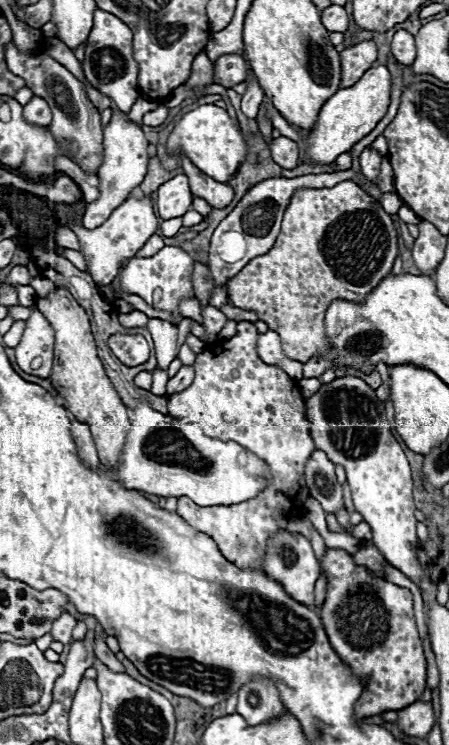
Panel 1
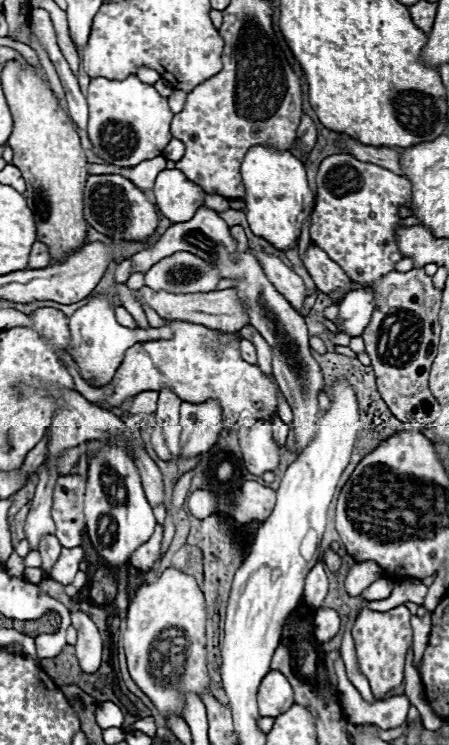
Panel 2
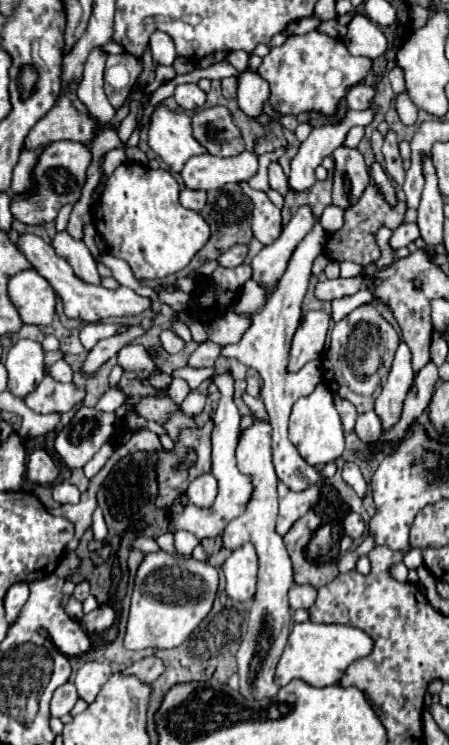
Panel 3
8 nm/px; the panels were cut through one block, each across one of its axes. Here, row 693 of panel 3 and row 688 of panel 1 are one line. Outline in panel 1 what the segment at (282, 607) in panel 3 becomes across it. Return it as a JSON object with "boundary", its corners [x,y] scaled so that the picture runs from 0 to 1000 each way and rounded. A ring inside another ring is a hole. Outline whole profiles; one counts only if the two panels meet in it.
{"boundary":[[[566,910],[535,923],[526,956],[543,961],[557,974],[570,974],[597,964],[624,961],[633,945],[624,942],[619,926],[601,910]]]}

